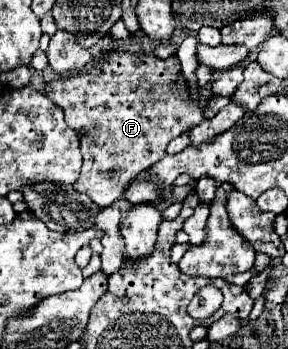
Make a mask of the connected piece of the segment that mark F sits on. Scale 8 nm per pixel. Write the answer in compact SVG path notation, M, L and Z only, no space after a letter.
M112 49L106 51L90 69L74 77L62 77L46 83L44 93L58 107L62 107L68 125L80 135L84 165L80 169L78 181L74 183L74 189L86 193L100 207L112 205L118 197L122 197L124 187L138 173L150 169L154 163L158 163L158 159L166 155L166 145L174 137L184 133L184 129L192 129L204 119L200 107L188 93L188 81L182 75L176 55L168 59L158 59L154 55L136 55Z

